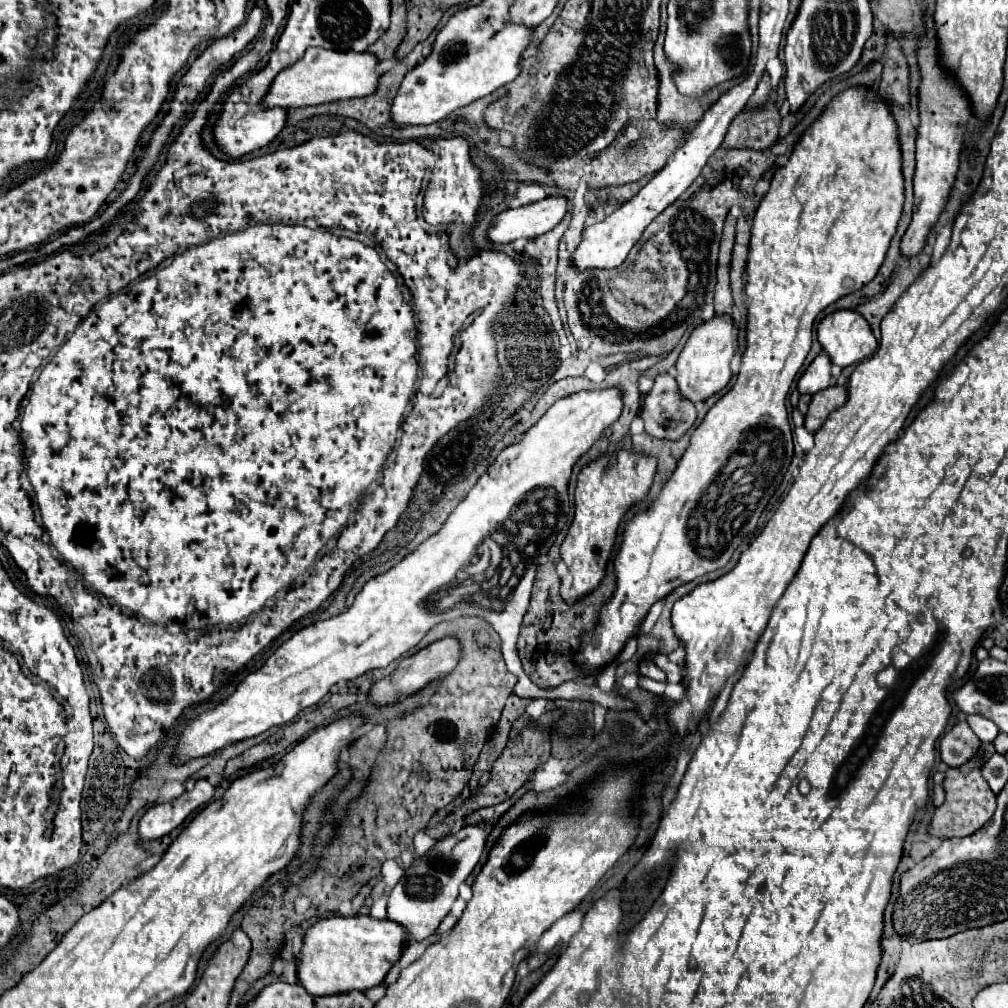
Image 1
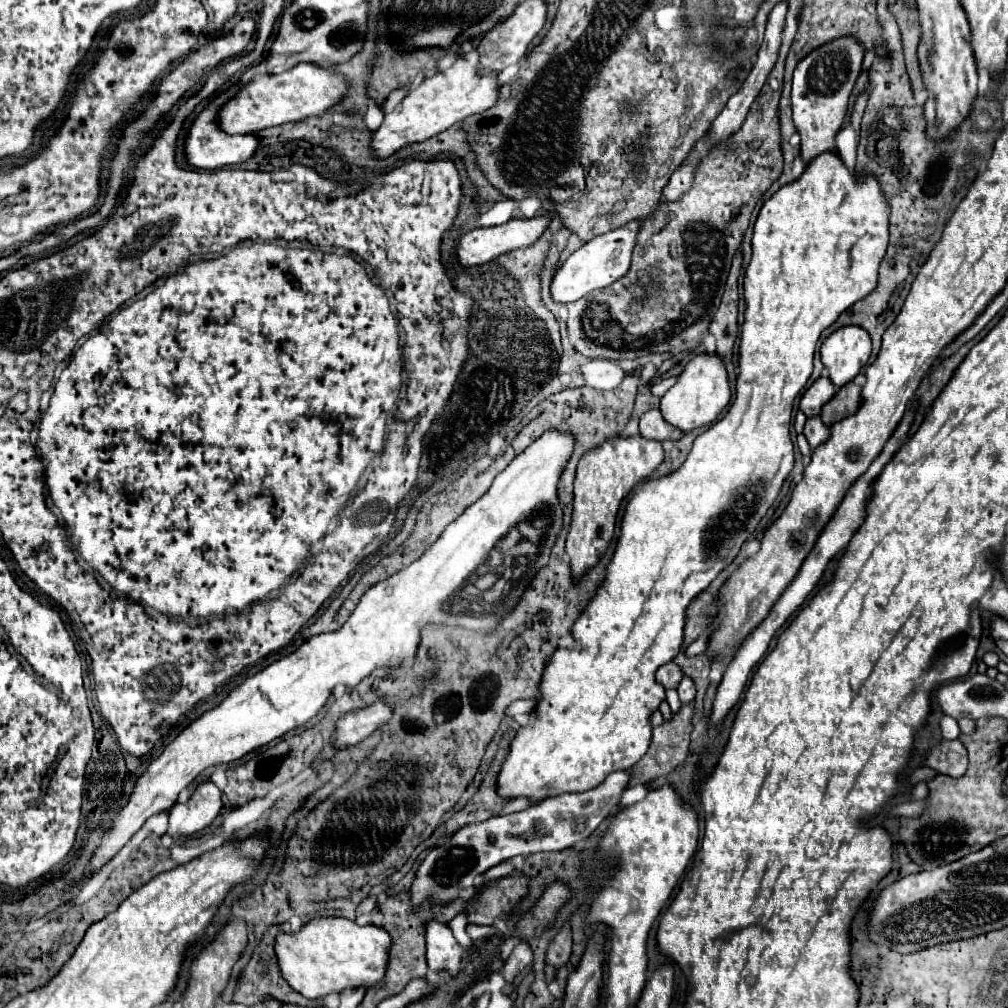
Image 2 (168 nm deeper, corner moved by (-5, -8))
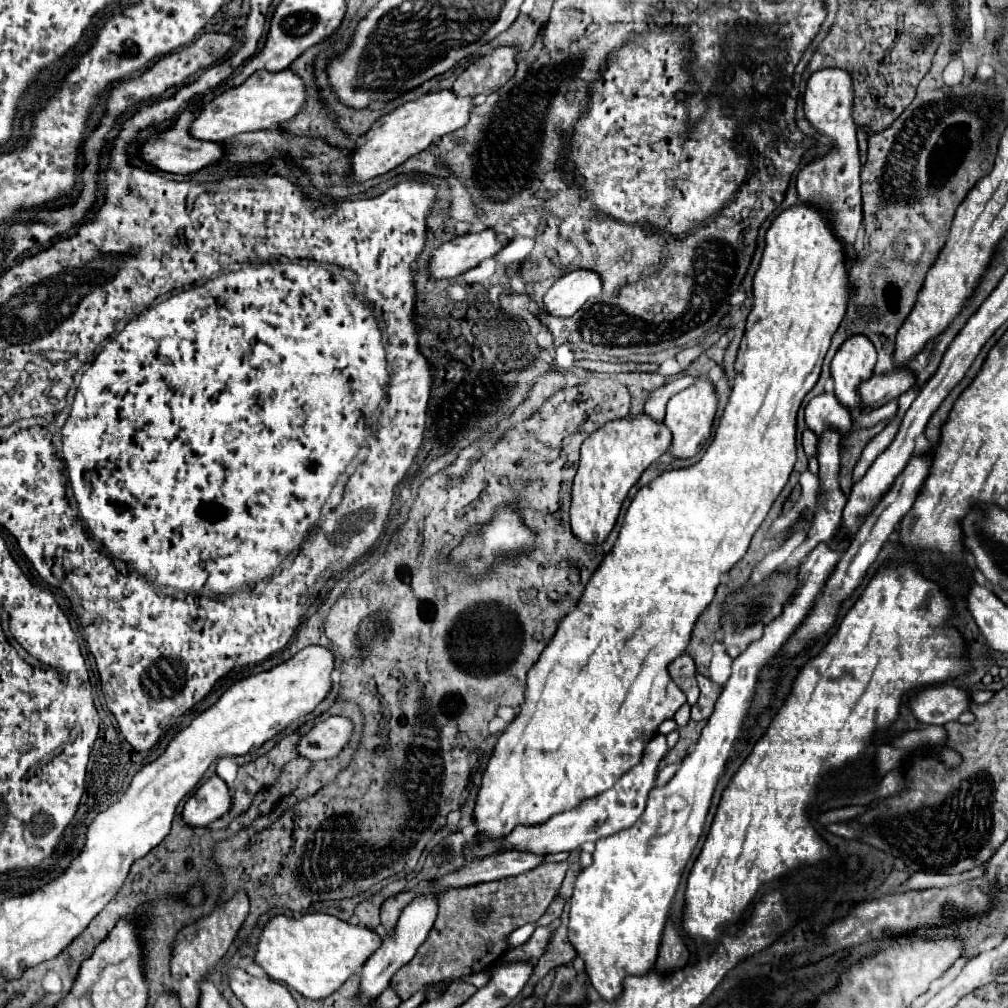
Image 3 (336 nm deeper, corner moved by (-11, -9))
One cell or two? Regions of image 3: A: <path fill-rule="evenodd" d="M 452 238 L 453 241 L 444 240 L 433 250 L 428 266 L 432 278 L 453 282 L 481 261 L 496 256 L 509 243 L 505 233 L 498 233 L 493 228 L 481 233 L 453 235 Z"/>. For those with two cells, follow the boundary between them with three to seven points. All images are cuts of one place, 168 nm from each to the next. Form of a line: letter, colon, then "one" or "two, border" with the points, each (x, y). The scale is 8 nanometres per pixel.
A: one

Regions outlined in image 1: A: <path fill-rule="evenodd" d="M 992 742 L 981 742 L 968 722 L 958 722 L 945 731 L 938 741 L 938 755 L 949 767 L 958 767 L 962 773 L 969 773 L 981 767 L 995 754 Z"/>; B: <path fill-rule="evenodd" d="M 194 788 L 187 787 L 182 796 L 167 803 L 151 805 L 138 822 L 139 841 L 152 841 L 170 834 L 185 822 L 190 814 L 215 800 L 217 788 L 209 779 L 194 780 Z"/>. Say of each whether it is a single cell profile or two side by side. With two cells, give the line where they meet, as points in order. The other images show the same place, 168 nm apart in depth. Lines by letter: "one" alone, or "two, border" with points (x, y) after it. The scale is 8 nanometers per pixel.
A: two, border (981, 742), (975, 753), (958, 767)
B: one

